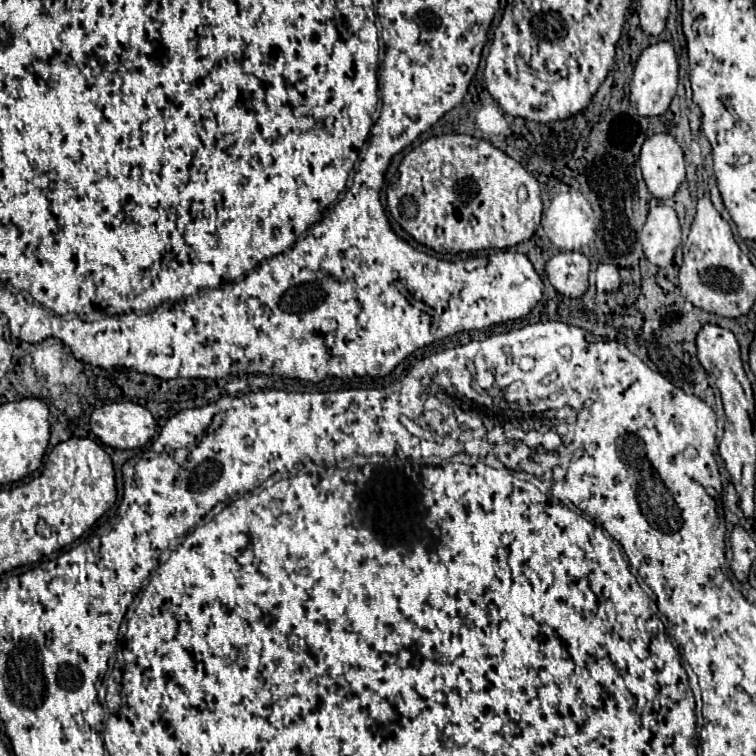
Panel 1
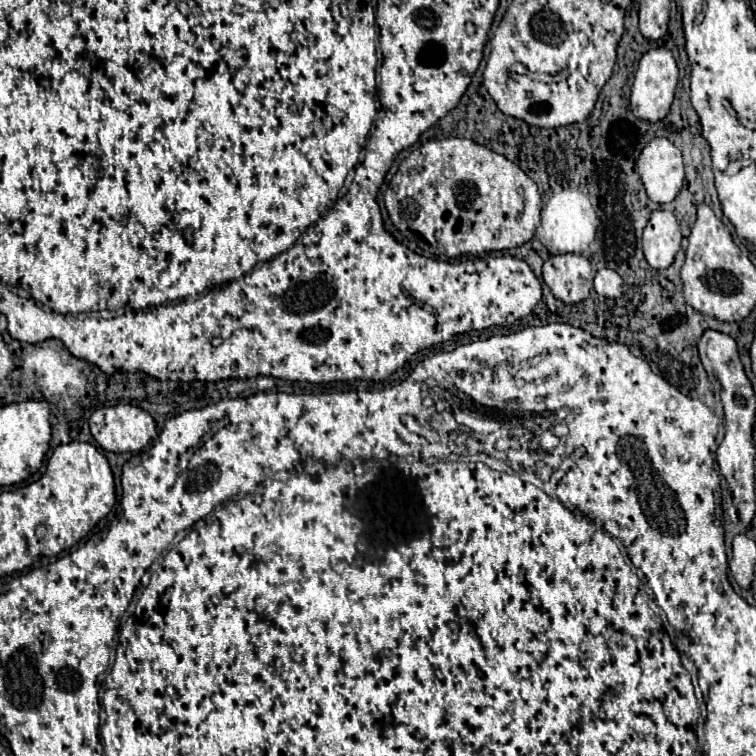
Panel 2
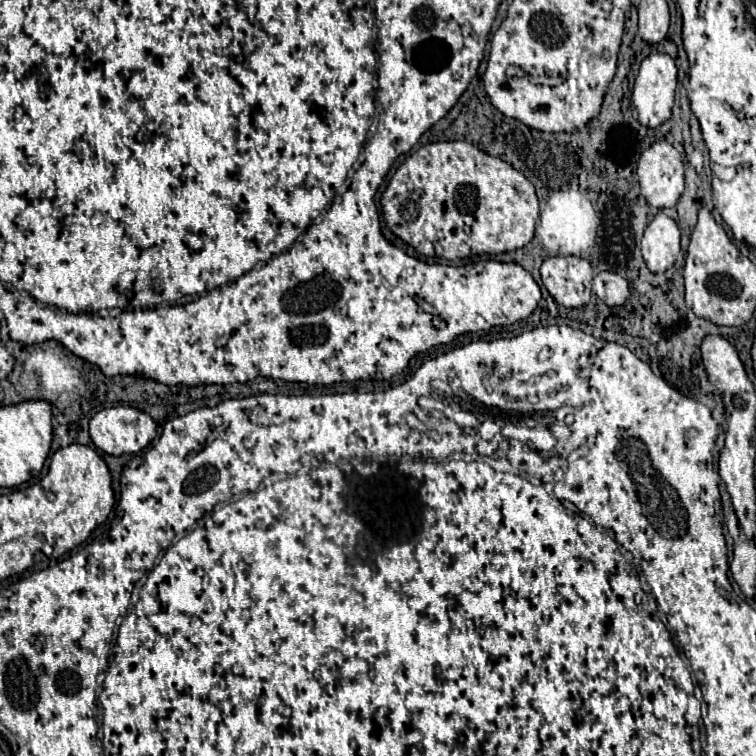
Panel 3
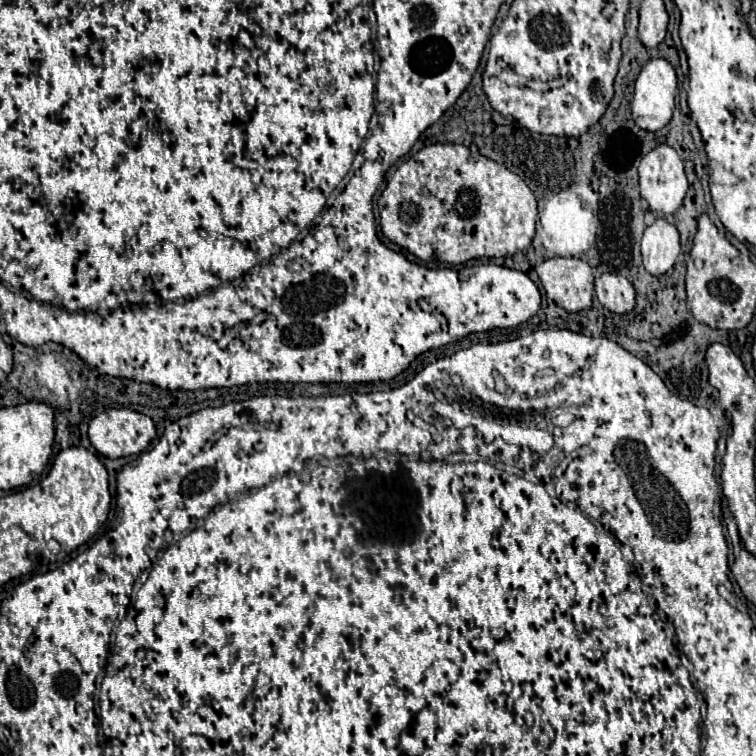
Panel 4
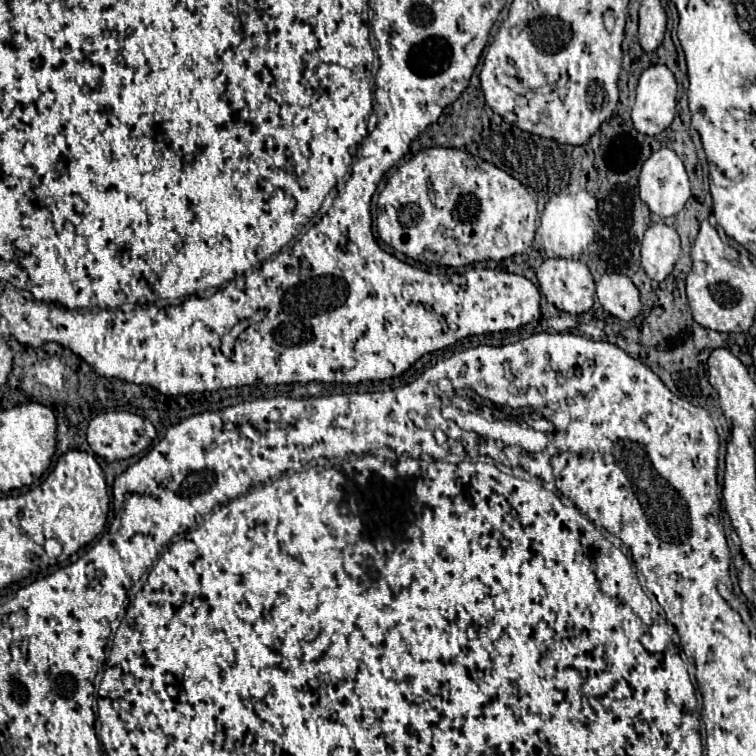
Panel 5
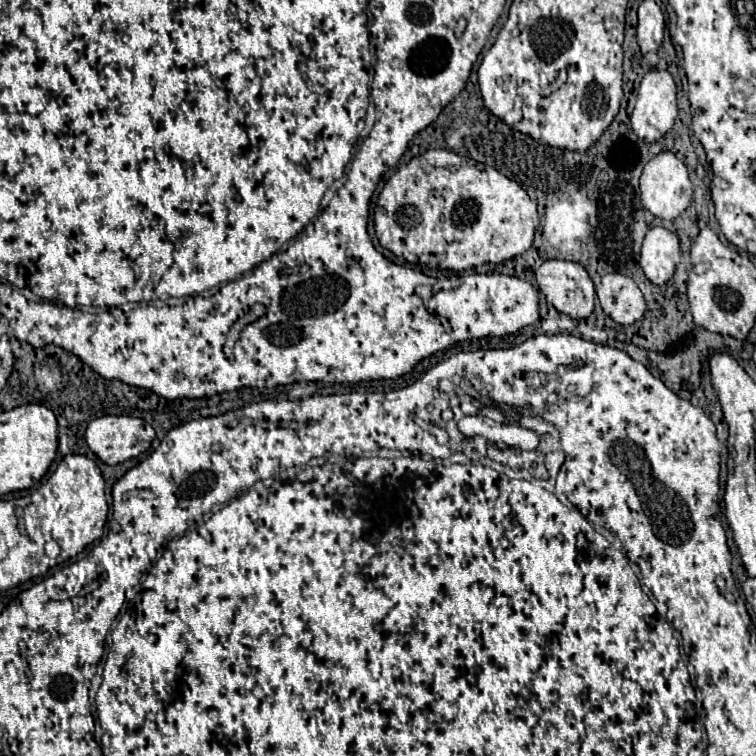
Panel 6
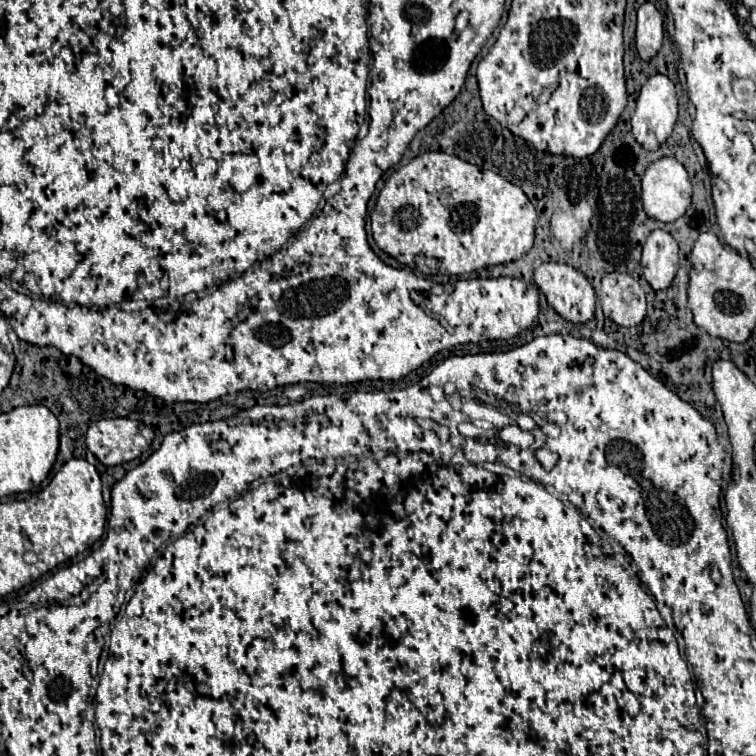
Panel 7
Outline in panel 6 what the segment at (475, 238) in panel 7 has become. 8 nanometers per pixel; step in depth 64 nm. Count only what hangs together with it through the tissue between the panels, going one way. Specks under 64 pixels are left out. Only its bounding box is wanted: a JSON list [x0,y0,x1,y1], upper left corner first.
[374,148,540,270]

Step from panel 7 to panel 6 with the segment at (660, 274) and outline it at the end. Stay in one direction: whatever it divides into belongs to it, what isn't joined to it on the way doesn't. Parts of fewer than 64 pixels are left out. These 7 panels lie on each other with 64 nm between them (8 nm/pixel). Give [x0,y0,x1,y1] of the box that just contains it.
[640,226,680,286]

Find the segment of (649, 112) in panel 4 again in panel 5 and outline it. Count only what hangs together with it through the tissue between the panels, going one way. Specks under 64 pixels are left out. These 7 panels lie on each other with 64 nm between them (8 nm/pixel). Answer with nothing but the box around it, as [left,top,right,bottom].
[632,64,676,136]

